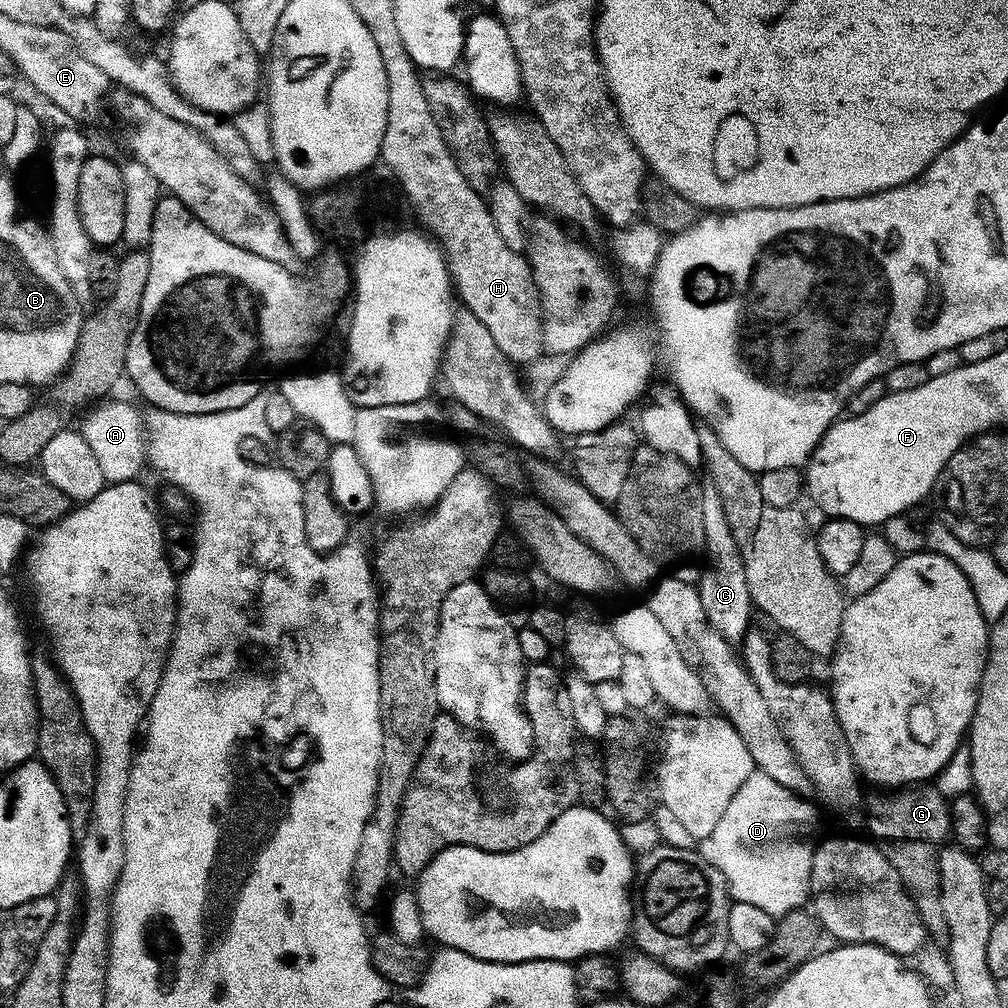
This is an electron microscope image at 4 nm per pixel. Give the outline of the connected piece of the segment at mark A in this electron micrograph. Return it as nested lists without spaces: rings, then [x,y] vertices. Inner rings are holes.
[[[112,400],[99,403],[87,413],[82,434],[102,466],[102,474],[108,484],[121,484],[139,477],[140,467],[146,464],[146,428],[142,423],[142,412],[124,400]],[[108,403],[109,404],[104,404]],[[93,411],[93,412],[92,412]],[[92,412],[92,413],[91,413]]]

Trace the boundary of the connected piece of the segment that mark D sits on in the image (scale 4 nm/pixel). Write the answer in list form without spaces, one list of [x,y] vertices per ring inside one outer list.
[[[759,770],[753,771],[752,776],[742,786],[742,790],[738,790],[738,794],[730,800],[730,806],[726,808],[726,814],[722,814],[722,818],[718,818],[718,826],[714,826],[714,830],[710,830],[710,834],[706,834],[706,838],[699,841],[698,851],[700,855],[704,857],[706,862],[710,862],[710,866],[718,866],[718,870],[722,870],[722,874],[727,878],[728,890],[732,894],[733,901],[750,902],[752,906],[758,906],[760,910],[766,910],[774,918],[784,916],[788,912],[803,909],[809,903],[812,886],[812,853],[814,844],[813,841],[803,840],[803,836],[810,835],[816,828],[816,808],[810,801],[803,800],[804,798],[803,795],[792,792],[764,772]]]

